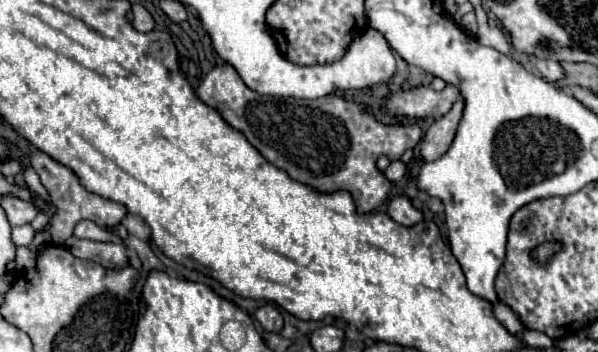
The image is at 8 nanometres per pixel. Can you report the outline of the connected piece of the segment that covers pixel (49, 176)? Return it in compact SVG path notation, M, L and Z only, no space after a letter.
M32 150L32 152L30 152L30 164L32 164L32 168L38 172L38 176L40 176L44 188L48 190L48 194L50 194L54 206L58 208L56 216L50 220L50 230L52 230L52 240L54 240L54 244L62 246L62 244L72 236L72 230L74 230L74 226L76 226L80 220L92 220L92 222L96 222L98 226L106 228L106 226L118 224L118 222L126 216L126 208L124 208L122 204L112 202L112 200L106 200L106 198L102 198L102 196L98 196L98 194L92 194L92 192L84 190L84 188L80 186L78 178L74 176L74 172L68 170L66 166L58 164L56 160L52 160L48 154L44 154L44 152L40 152L40 150Z

